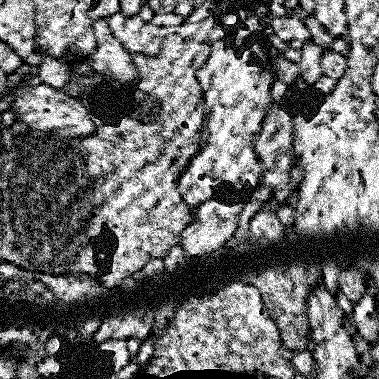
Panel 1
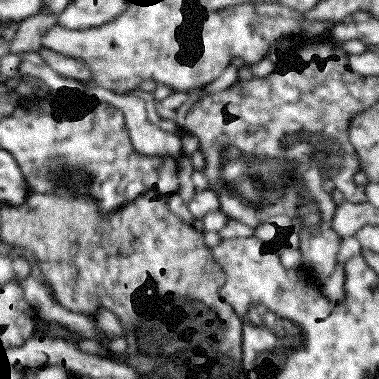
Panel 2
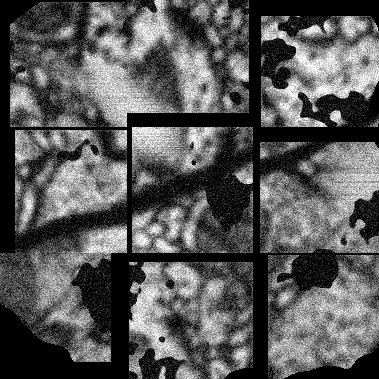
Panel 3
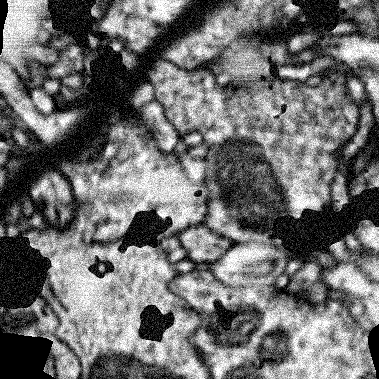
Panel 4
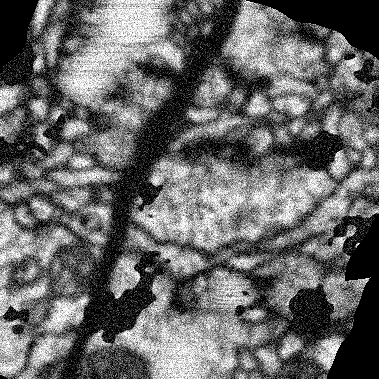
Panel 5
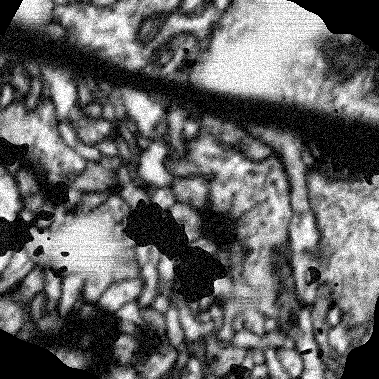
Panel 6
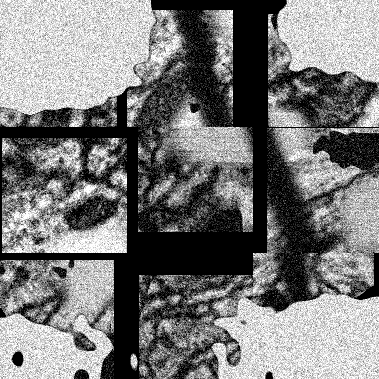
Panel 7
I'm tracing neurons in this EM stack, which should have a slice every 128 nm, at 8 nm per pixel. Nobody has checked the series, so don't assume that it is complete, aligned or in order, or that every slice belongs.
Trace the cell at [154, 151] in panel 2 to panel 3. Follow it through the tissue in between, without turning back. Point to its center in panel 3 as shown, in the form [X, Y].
[238, 68]

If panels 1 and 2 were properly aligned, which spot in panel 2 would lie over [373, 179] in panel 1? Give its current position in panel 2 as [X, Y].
[161, 24]

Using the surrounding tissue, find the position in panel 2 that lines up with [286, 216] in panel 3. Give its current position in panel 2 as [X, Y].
[297, 130]

